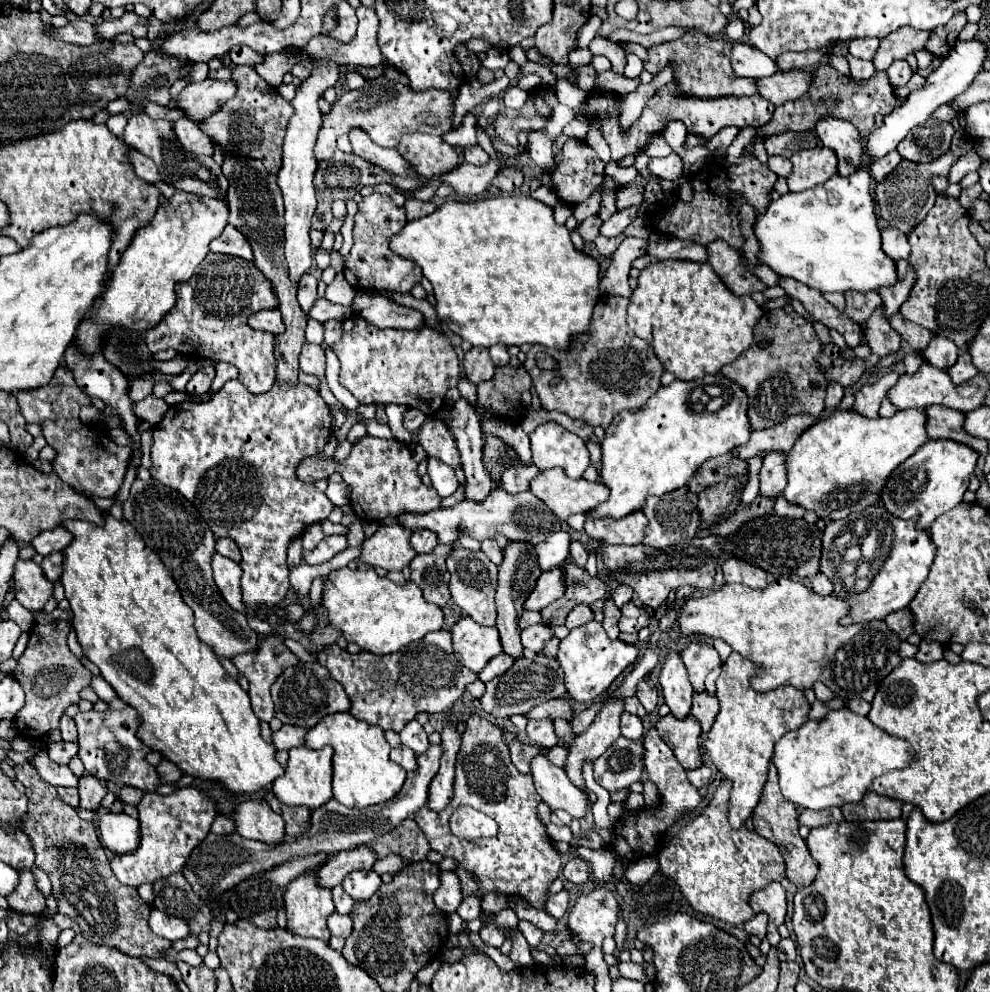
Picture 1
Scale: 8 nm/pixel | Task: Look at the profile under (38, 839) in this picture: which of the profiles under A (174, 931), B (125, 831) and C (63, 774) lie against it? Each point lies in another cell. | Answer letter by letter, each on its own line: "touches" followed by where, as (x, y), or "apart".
A: touches (153, 931)
B: touches (102, 843)
C: touches (39, 775)

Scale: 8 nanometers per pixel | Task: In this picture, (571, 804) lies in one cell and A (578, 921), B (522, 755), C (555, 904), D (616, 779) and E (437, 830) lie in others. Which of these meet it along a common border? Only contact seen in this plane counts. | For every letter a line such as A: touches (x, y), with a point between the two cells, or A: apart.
A: apart
B: touches (530, 759)
C: apart
D: apart
E: touches (534, 787)

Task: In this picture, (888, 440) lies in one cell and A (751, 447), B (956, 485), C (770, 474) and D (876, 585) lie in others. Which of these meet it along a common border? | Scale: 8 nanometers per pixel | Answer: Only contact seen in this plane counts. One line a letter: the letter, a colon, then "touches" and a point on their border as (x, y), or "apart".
A: touches (800, 433)
B: touches (897, 467)
C: touches (785, 473)
D: touches (856, 512)

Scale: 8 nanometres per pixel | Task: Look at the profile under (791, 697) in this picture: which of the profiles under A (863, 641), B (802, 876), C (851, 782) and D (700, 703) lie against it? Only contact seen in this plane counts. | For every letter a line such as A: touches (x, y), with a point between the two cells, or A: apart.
A: touches (757, 672)
B: touches (762, 789)
C: touches (783, 735)
D: touches (716, 715)

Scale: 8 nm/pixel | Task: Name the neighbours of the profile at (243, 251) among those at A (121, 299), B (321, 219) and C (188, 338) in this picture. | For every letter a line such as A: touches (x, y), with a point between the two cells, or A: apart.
A: touches (215, 237)
B: apart
C: touches (232, 255)

